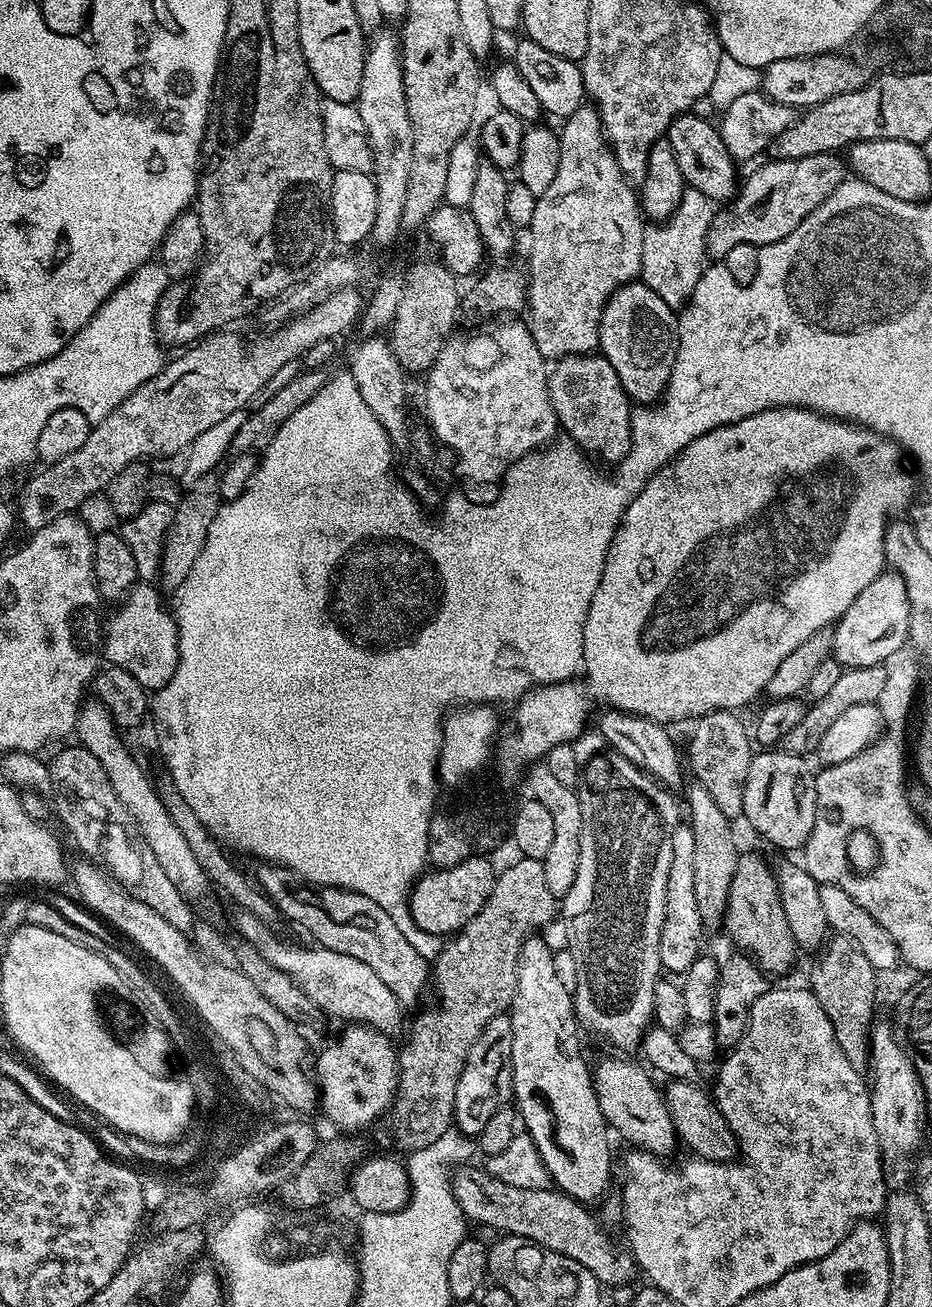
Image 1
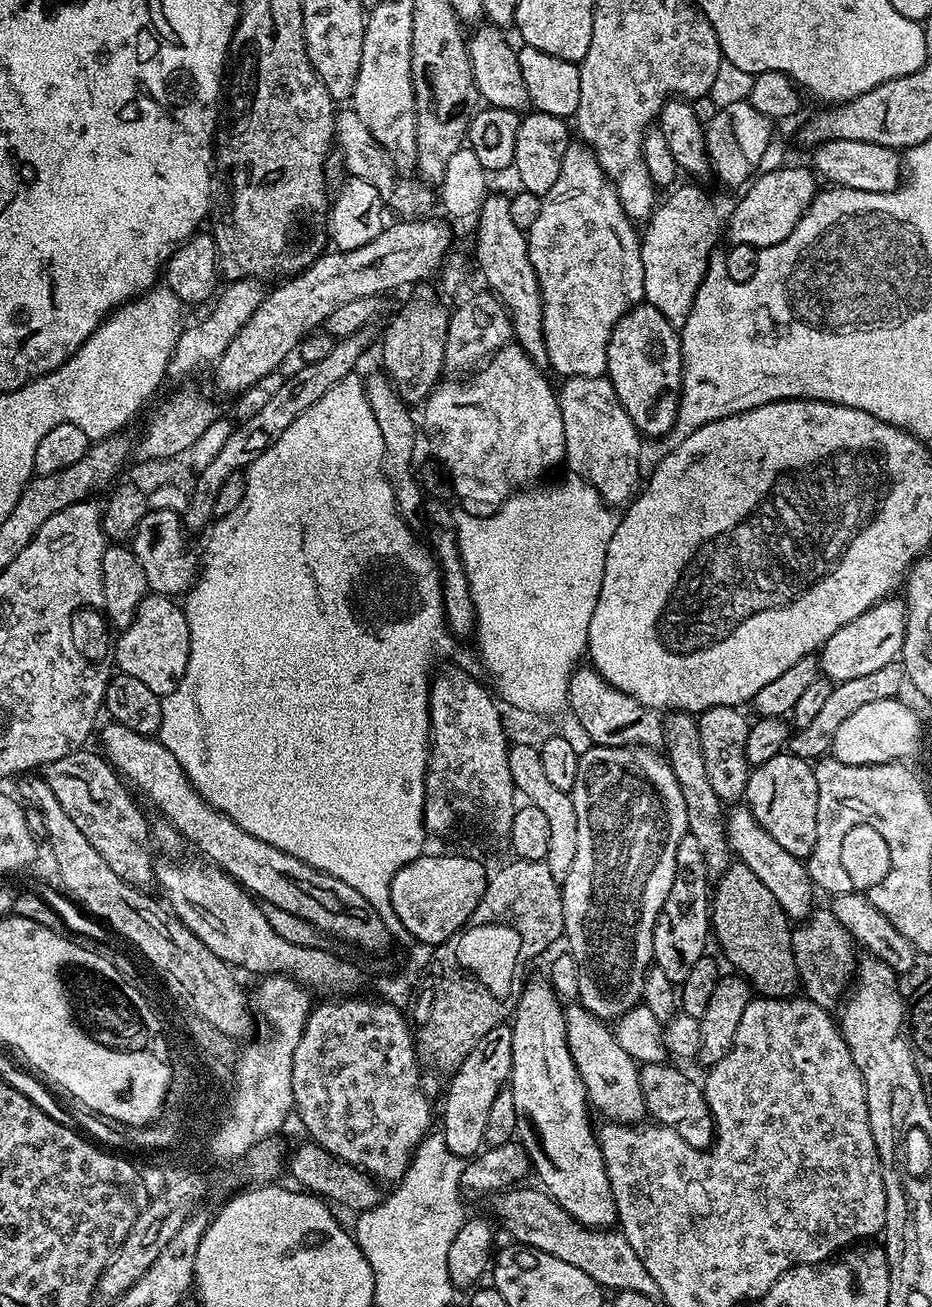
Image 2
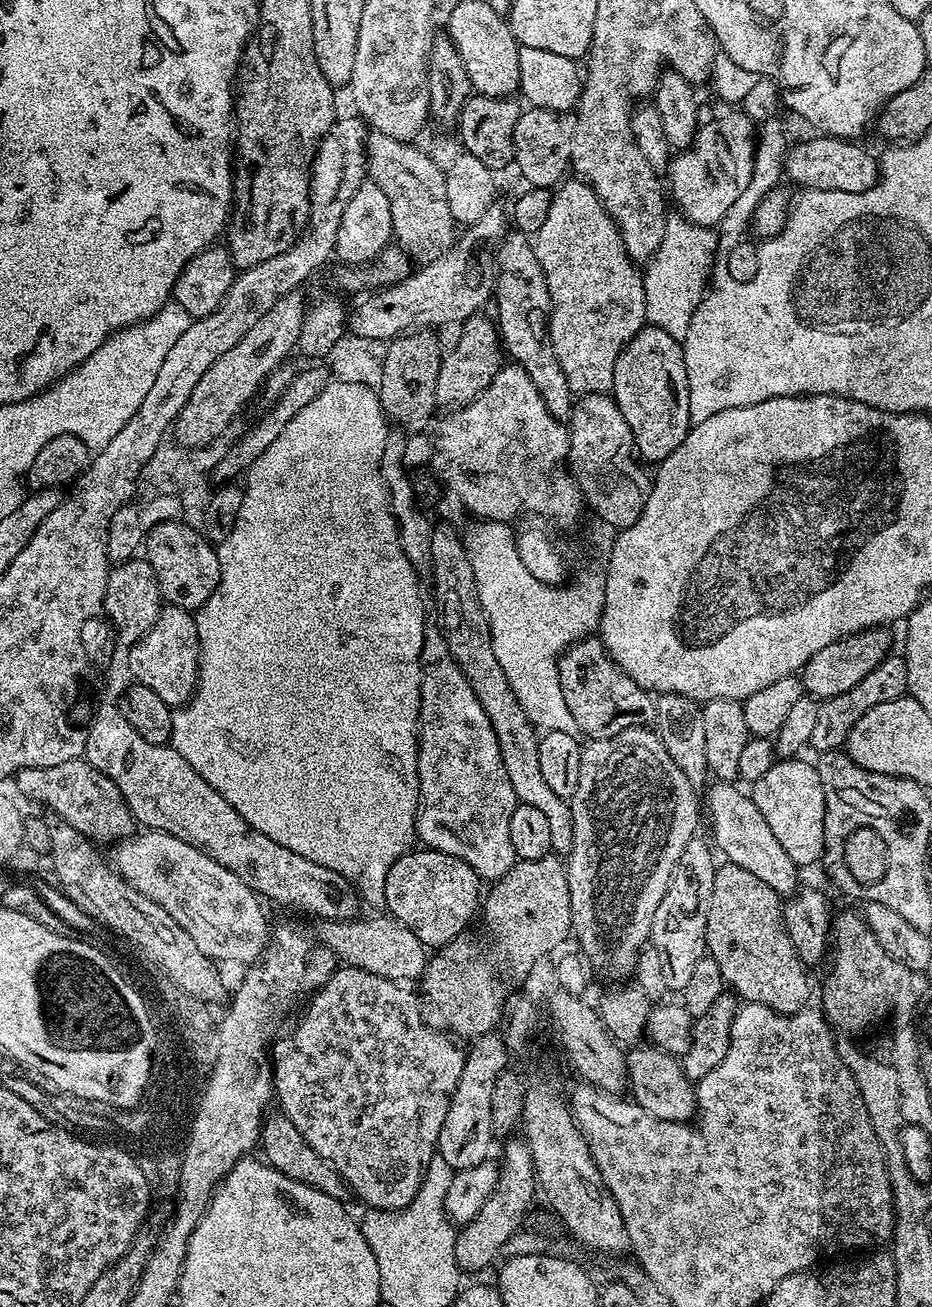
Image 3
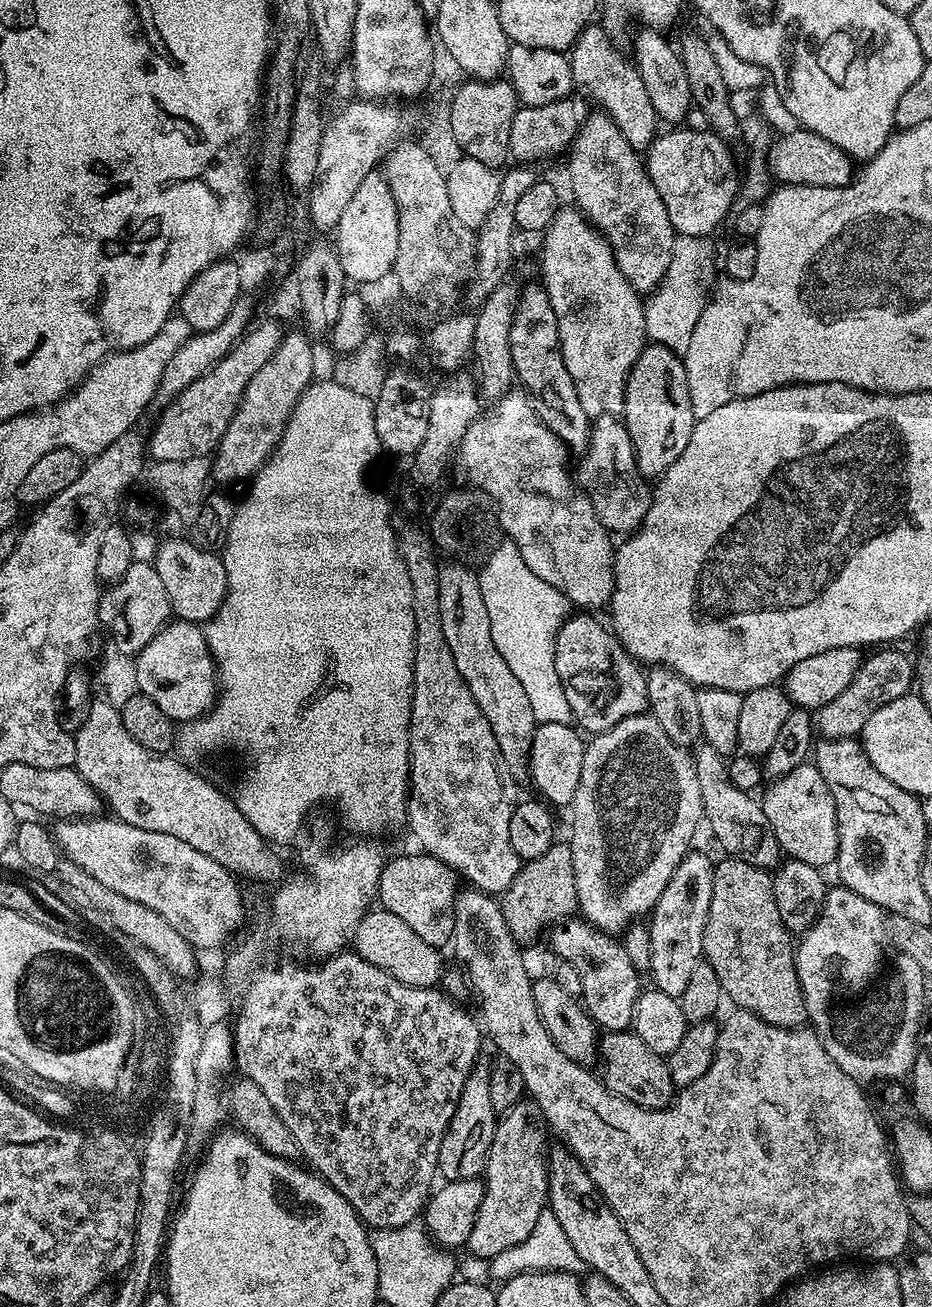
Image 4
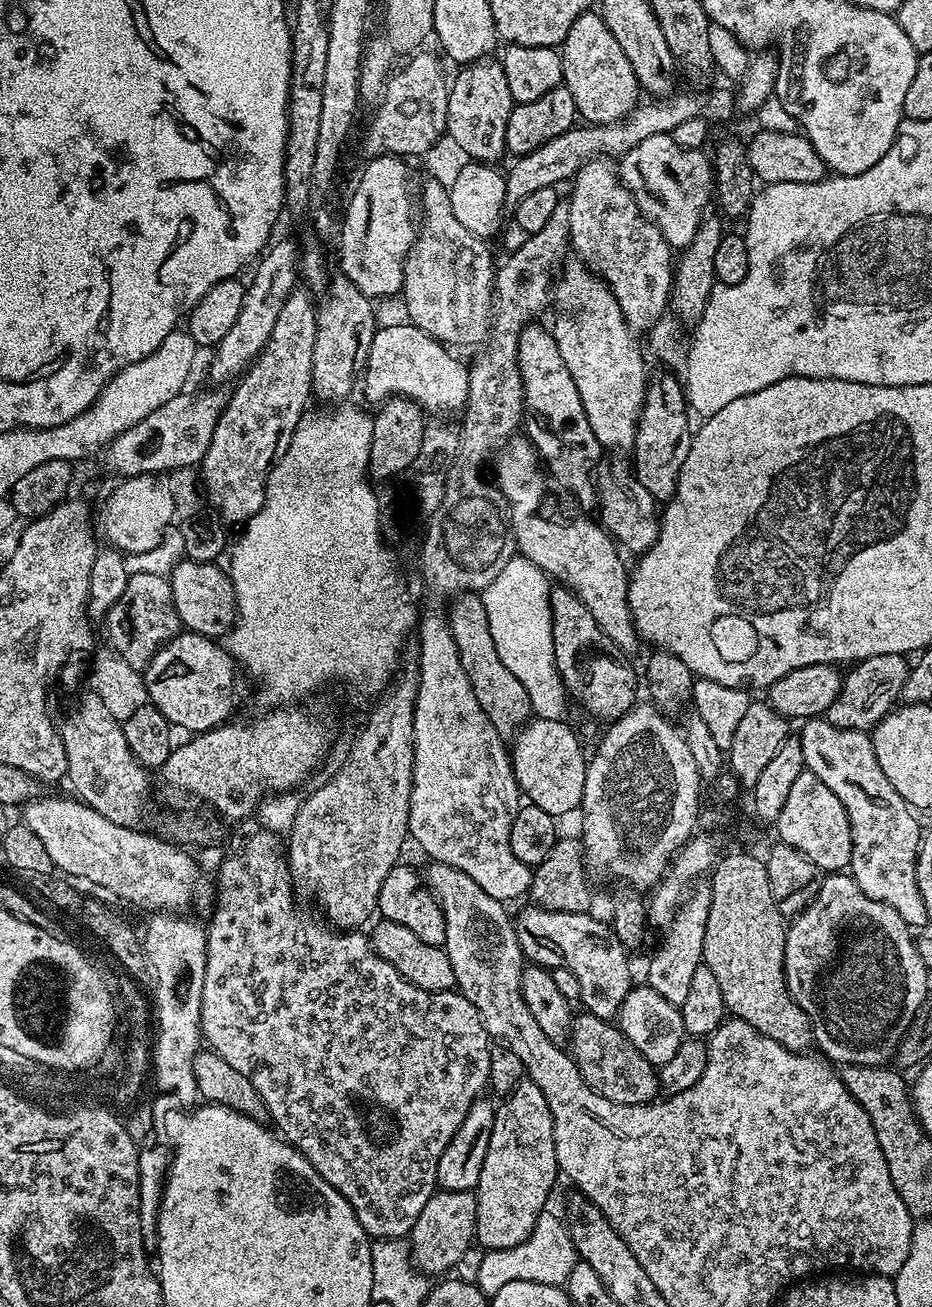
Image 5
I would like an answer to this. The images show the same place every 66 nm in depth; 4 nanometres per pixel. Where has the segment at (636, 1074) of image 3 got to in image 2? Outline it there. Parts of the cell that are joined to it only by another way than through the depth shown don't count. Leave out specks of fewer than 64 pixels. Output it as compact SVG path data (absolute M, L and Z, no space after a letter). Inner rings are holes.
M675 1063L645 1064L640 1069L642 1098L647 1115L655 1123L672 1128L690 1146L707 1149L714 1139L712 1111L704 1097L704 1089L696 1084Z

